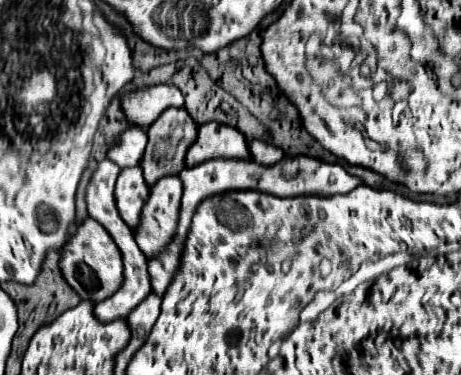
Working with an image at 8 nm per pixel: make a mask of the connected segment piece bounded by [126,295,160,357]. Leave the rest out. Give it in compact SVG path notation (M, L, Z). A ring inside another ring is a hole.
M148 295L136 309L128 313L126 323L130 327L130 343L126 351L130 351L130 357L134 355L134 351L138 351L142 339L146 339L146 331L150 331L154 319L158 319L158 303L160 303L158 295Z

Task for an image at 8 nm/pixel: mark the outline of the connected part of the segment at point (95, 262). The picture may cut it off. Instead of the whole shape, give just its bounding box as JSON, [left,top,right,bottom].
[58,219,122,301]

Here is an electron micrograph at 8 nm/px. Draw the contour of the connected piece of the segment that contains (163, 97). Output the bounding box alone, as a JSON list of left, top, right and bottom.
[120,85,184,129]

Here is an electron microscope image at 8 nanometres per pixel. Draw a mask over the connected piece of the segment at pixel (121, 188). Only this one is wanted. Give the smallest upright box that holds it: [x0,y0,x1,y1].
[114,167,150,229]

